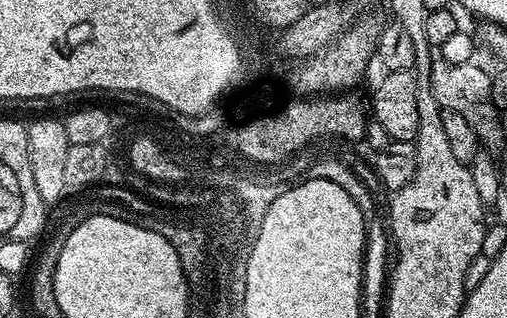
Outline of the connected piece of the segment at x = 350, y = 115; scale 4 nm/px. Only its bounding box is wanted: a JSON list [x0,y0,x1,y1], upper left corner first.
[230,96,367,164]

